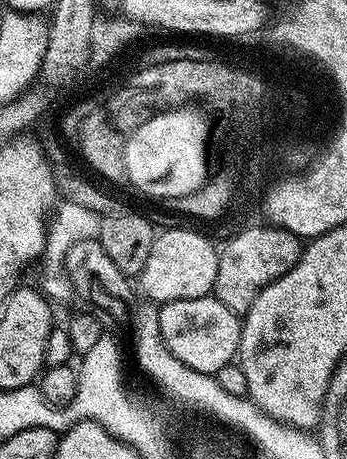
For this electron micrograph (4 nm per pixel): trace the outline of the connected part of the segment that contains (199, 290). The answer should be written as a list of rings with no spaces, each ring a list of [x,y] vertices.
[[[174,227],[171,231],[155,234],[152,253],[148,253],[148,262],[140,276],[140,291],[150,299],[155,299],[155,304],[171,303],[172,301],[188,301],[192,297],[204,297],[214,290],[216,281],[216,265],[218,264],[219,248],[206,235],[198,231],[189,231],[186,227]]]

